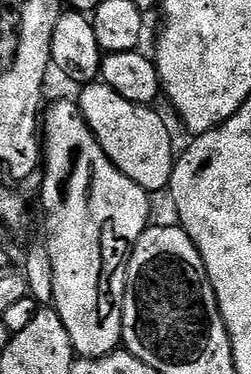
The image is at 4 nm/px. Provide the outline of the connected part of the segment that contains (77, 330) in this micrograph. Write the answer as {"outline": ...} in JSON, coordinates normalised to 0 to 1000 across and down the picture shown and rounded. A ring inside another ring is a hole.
{"outline":[[[223,273],[167,316],[167,465],[159,545],[175,556],[175,615],[191,671],[215,706],[215,791],[231,848],[287,912],[291,939],[327,957],[398,957],[438,947],[486,914],[486,824],[510,757],[510,698],[542,644],[598,602],[594,511],[518,481],[406,406],[375,353],[343,332],[315,281]]]}

